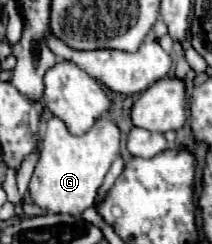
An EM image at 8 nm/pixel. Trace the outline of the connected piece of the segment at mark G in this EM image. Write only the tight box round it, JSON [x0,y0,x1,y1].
[28,115,120,217]

